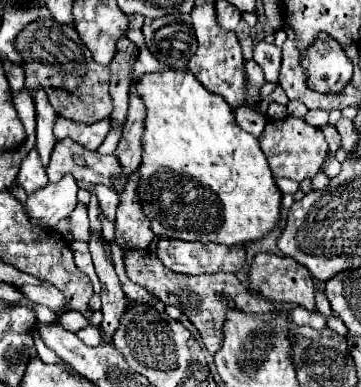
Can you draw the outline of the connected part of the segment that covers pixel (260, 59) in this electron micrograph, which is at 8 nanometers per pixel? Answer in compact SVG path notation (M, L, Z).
M257 44L255 48L255 54L253 54L253 60L263 68L263 70L269 70L265 72L265 80L267 82L277 82L277 64L281 62L281 56L279 56L279 50L273 46L273 44Z

